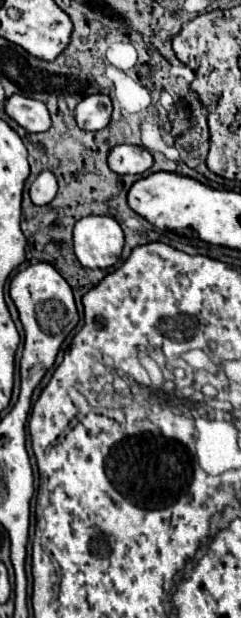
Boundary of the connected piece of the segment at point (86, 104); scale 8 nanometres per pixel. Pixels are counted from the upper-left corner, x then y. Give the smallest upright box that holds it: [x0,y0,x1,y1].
[75,95,111,131]

